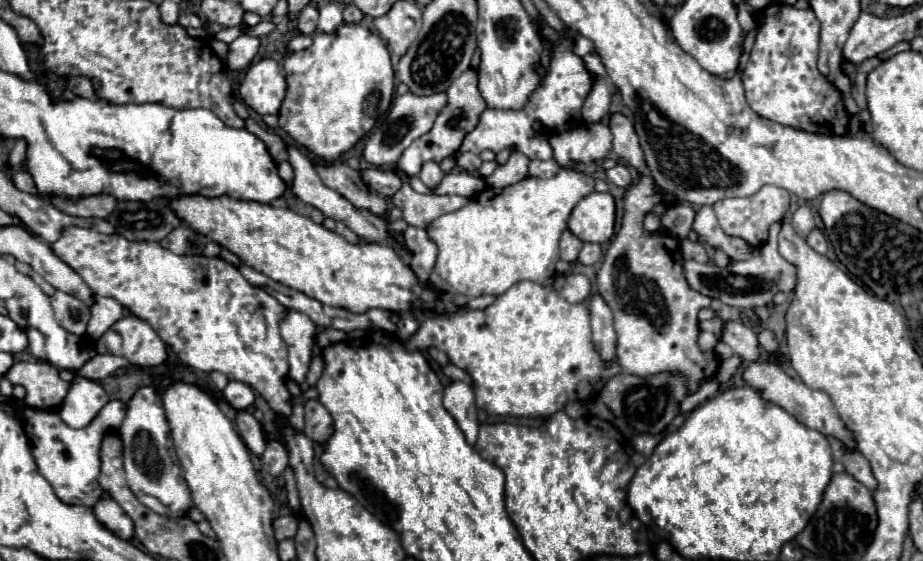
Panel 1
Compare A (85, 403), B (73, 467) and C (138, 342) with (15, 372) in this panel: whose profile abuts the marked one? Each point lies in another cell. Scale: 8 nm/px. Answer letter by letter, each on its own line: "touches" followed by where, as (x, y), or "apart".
A: touches (64, 396)
B: touches (38, 409)
C: apart

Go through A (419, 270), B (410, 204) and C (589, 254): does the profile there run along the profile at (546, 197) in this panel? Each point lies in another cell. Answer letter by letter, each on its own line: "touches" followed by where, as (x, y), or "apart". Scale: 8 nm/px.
A: touches (435, 246)
B: touches (460, 208)
C: apart

